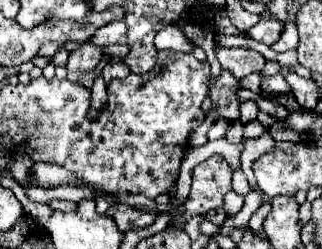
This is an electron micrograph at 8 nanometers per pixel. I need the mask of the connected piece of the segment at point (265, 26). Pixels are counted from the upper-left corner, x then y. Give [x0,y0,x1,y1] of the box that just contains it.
[247,20,283,46]

